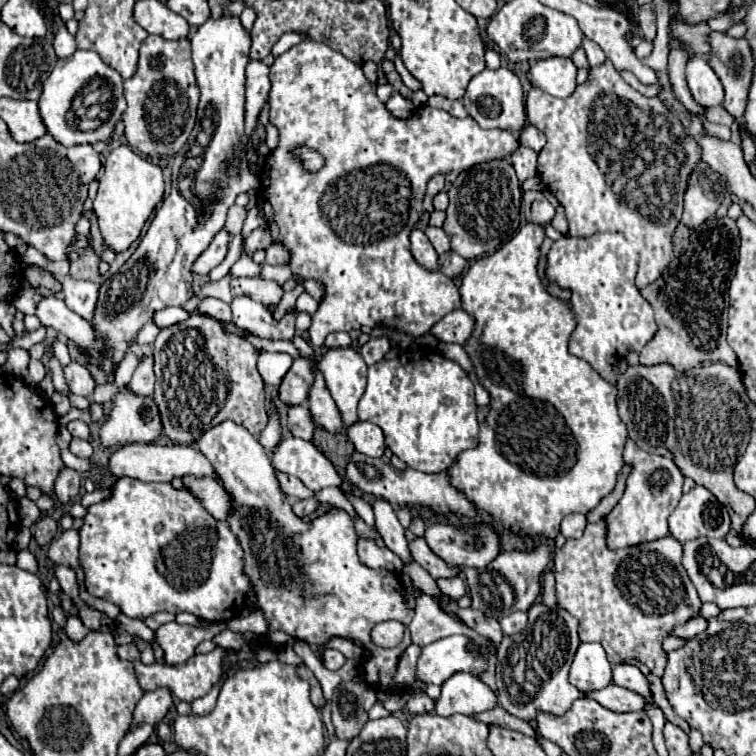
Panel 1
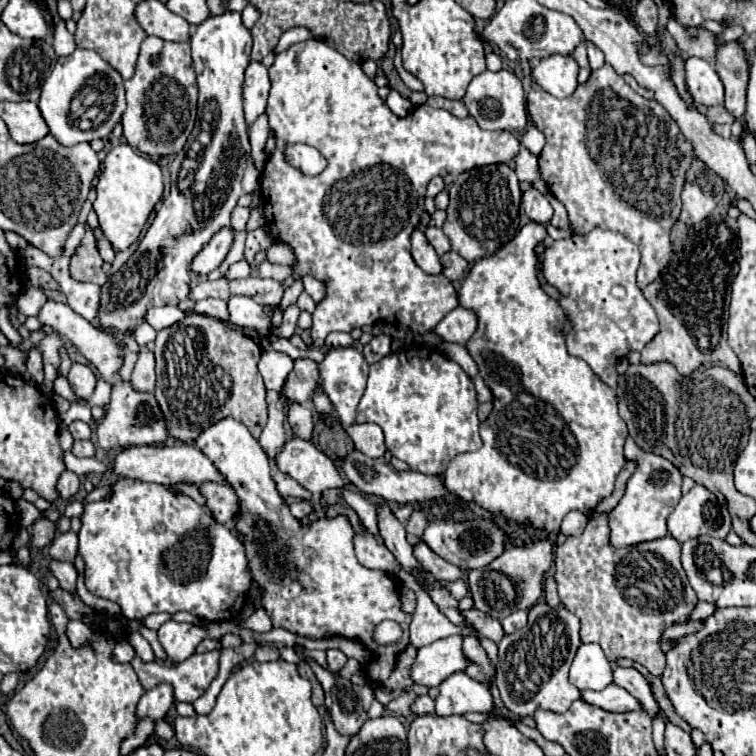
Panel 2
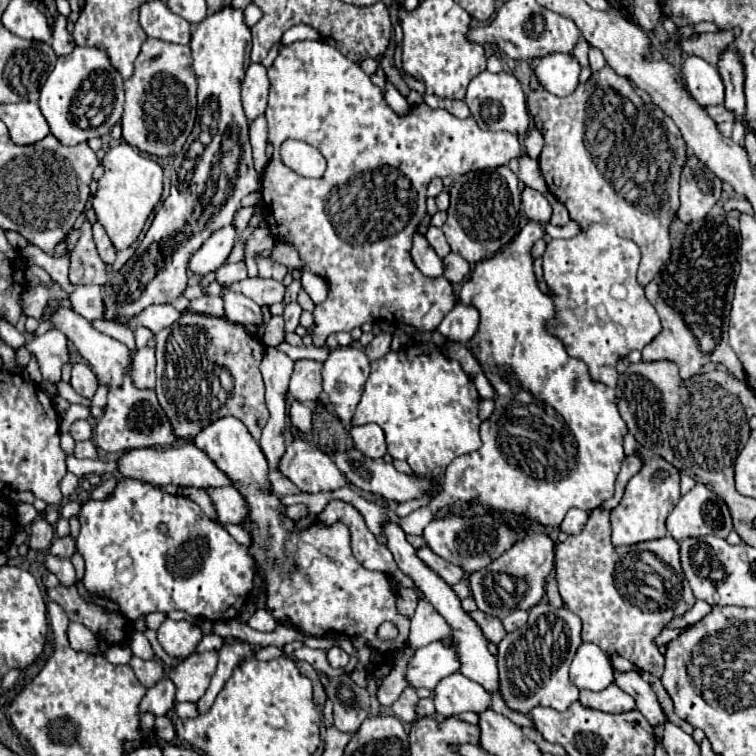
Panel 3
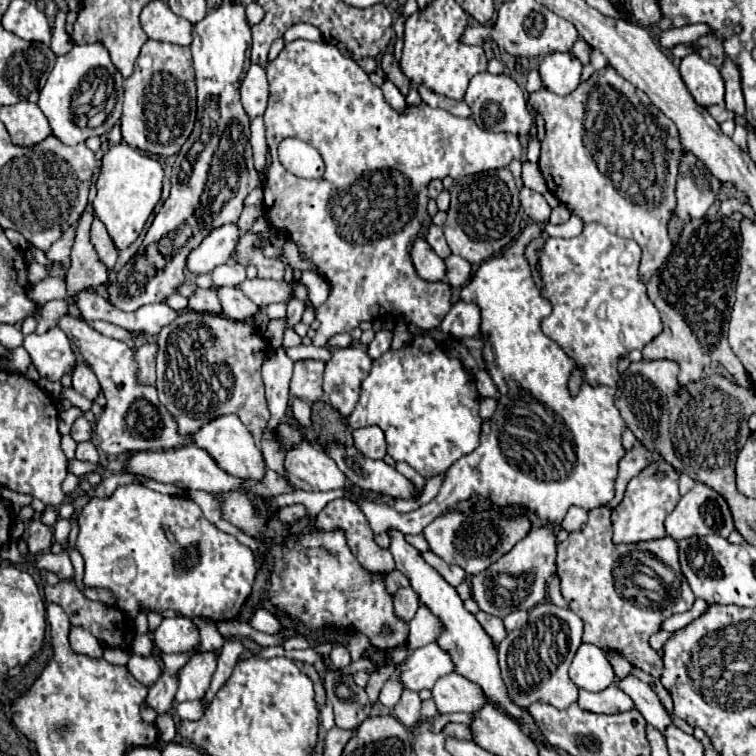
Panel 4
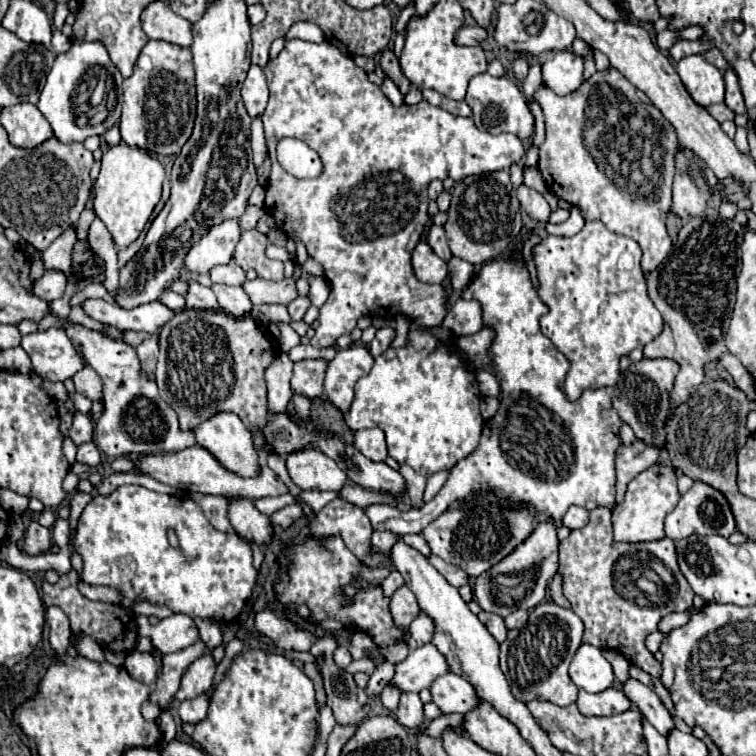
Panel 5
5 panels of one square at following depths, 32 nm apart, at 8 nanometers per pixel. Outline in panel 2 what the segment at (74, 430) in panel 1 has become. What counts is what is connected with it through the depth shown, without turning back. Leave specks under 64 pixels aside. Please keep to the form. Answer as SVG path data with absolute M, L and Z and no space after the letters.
M76 420L76 422L72 422L72 424L68 426L68 430L70 430L70 434L72 434L74 438L78 438L78 440L88 440L88 438L90 438L90 426L88 426L86 422Z

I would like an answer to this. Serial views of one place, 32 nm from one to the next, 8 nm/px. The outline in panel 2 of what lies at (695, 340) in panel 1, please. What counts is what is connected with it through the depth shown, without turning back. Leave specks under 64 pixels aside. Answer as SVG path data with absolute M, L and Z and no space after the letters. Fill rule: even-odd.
M714 214L700 224L690 226L684 250L678 252L664 272L642 290L660 322L660 332L640 352L642 364L670 362L686 376L711 360L742 374L738 357L726 343L730 284L736 276L736 256L738 226L730 216ZM706 338L720 338L720 342L712 342L710 348L704 348L698 340Z

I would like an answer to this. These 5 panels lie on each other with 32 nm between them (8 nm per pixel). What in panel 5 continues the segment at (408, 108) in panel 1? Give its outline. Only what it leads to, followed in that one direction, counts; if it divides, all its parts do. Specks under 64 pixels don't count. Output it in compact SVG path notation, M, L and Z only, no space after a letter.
M386 78L386 80L384 80L384 84L382 84L380 88L382 88L384 96L386 96L386 98L388 98L392 104L396 104L396 106L404 104L404 96L400 94L400 90L396 88L396 84L394 84L390 78Z

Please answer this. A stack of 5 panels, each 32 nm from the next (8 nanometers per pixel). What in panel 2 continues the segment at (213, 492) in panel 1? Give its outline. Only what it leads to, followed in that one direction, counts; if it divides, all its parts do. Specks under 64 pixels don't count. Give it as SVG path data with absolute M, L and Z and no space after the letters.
M194 484L194 486L206 498L206 508L218 522L232 520L240 512L236 492L230 486L222 484Z

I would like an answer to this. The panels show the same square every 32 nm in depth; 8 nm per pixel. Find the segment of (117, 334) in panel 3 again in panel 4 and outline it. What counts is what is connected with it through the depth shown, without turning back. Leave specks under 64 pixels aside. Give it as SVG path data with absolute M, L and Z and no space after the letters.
M101 320L86 322L90 327L94 328L98 332L108 337L125 342L130 348L135 347L134 337L131 331Z

